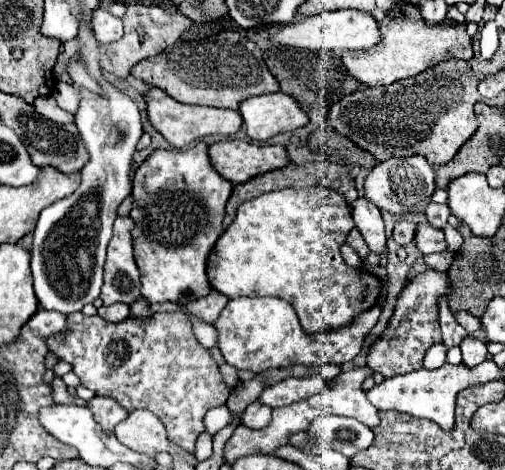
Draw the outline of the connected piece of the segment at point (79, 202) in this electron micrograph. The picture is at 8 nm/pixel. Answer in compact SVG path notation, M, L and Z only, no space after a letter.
M81 26L79 40L83 42L83 46L79 48L77 56L83 58L87 70L95 78L99 78L99 82L103 82L107 96L97 96L89 90L79 88L81 106L75 114L75 124L81 132L91 160L81 170L79 188L41 212L33 232L31 248L35 296L45 310L57 310L63 314L79 312L85 304L99 298L103 286L105 250L111 240L111 226L117 218L119 204L131 194L133 152L137 140L143 134L135 102L101 76L99 44L95 42L93 32Z

